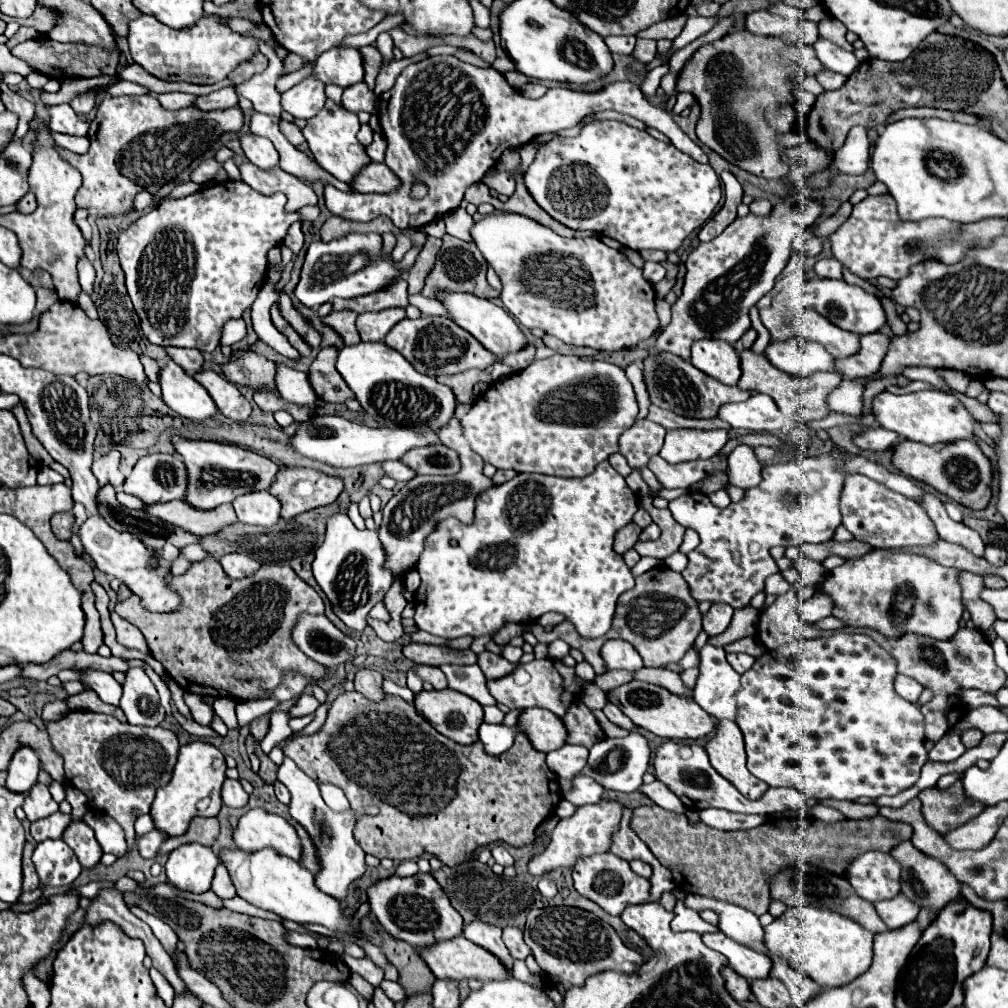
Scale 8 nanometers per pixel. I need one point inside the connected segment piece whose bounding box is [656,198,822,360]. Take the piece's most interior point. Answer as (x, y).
(725, 277)

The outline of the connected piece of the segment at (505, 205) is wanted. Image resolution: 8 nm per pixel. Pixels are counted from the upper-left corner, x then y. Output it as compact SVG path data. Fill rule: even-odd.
M522 174L522 178L516 180L516 192L514 192L514 196L512 196L508 202L500 202L500 200L468 200L468 202L476 204L476 206L482 204L482 202L490 202L490 204L492 204L494 208L498 208L498 210L506 210L506 212L516 212L516 214L528 216L528 218L540 222L542 226L552 228L556 234L560 234L562 237L576 238L579 236L594 235L594 233L590 231L580 232L570 230L570 228L566 228L564 224L556 222L548 212L544 212L544 210L534 202L534 198L532 198L532 194L528 192L528 188L524 186L524 174Z

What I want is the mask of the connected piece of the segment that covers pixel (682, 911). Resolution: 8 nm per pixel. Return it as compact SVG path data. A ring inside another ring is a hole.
M676 902L676 908L674 908L674 920L672 920L672 930L674 930L674 932L692 930L692 932L704 934L704 932L714 932L714 930L718 930L718 928L712 926L710 922L702 920L698 912L686 908L684 902Z

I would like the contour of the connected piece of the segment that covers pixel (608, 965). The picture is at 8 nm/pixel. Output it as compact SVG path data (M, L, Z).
M570 906L532 910L526 918L524 942L532 950L538 966L544 972L552 974L554 978L568 986L582 986L586 978L606 970L634 974L646 962L640 952L622 944L620 936L610 924L606 924L588 910Z

